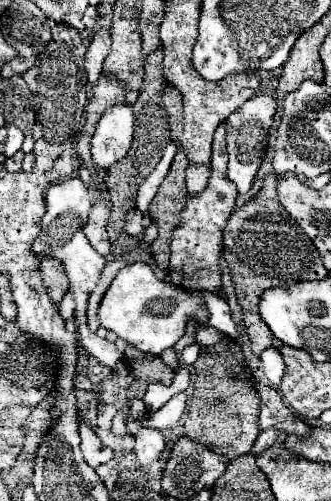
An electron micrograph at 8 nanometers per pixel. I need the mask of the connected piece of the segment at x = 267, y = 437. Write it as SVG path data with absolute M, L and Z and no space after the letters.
M265 429L265 431L261 431L259 437L257 437L257 441L255 441L255 445L253 445L253 449L251 449L251 453L257 455L257 453L265 451L267 447L271 447L271 445L277 441L277 435L279 435L279 433L277 433L275 429Z

